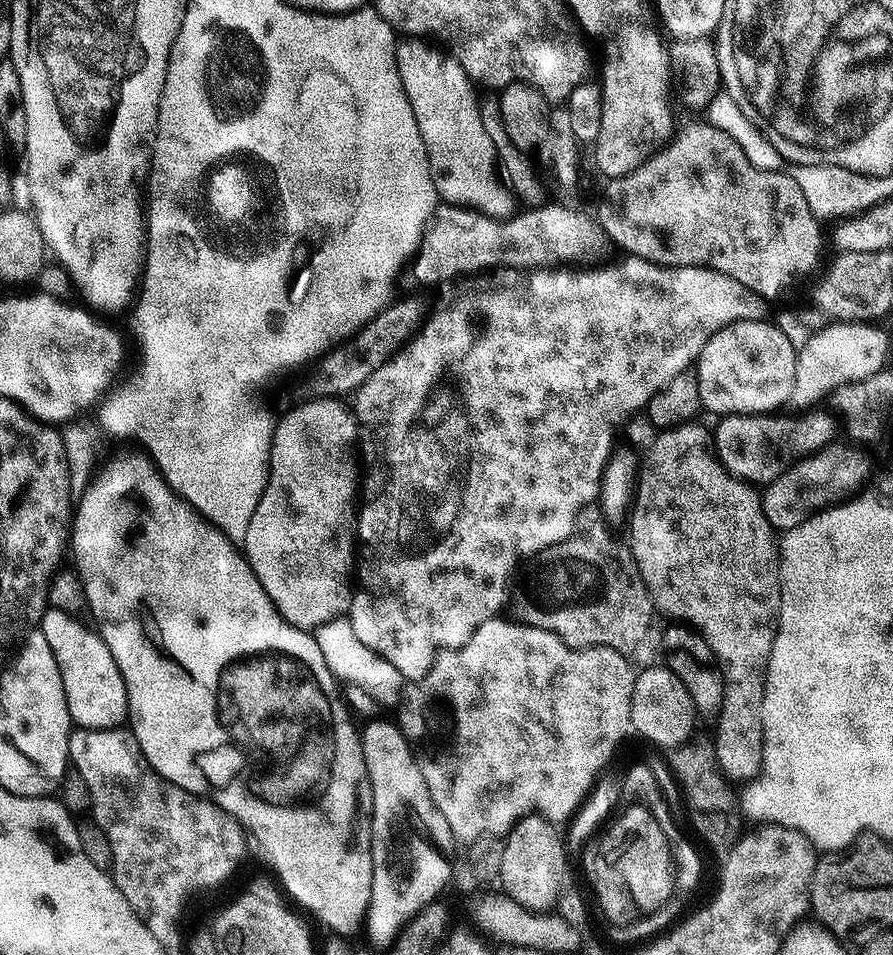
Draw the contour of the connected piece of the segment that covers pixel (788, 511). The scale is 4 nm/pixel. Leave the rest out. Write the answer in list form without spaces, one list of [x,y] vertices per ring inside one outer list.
[[[847,442],[841,448],[824,447],[811,456],[787,465],[784,471],[765,485],[761,500],[763,512],[771,522],[773,529],[788,531],[802,522],[806,522],[816,512],[823,512],[859,493],[872,472],[872,460],[863,452],[863,447]]]

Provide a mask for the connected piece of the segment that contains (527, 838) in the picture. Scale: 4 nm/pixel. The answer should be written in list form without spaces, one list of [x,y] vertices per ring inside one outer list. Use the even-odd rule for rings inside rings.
[[[535,814],[524,816],[508,831],[502,850],[502,870],[499,887],[503,895],[509,896],[531,912],[547,913],[557,907],[563,878],[569,871],[568,856],[560,841],[561,829]]]

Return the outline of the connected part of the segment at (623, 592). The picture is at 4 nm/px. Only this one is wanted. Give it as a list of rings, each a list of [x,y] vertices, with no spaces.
[[[595,503],[586,504],[580,511],[578,534],[567,536],[527,561],[528,573],[510,596],[511,615],[519,623],[553,632],[571,648],[613,648],[628,654],[631,648],[638,647],[647,638],[654,617],[652,595],[627,547],[617,550],[616,560],[612,557],[612,540],[607,530],[604,513]]]

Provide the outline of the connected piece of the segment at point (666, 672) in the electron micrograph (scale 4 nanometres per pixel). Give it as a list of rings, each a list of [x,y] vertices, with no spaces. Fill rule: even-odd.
[[[666,666],[644,668],[636,672],[632,691],[632,732],[660,748],[675,750],[693,739],[698,717],[696,707],[686,694],[686,686]]]

